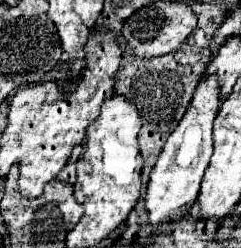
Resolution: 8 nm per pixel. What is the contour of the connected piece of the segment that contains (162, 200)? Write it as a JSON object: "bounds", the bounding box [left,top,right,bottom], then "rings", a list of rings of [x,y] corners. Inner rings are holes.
{"bounds":[144,78,218,228],"rings":[[[206,78],[198,84],[186,114],[178,122],[176,130],[168,136],[158,162],[152,168],[144,198],[152,228],[160,228],[164,222],[174,220],[180,214],[188,214],[192,204],[196,202],[202,176],[212,156],[212,122],[216,114],[218,114],[218,80]]]}

